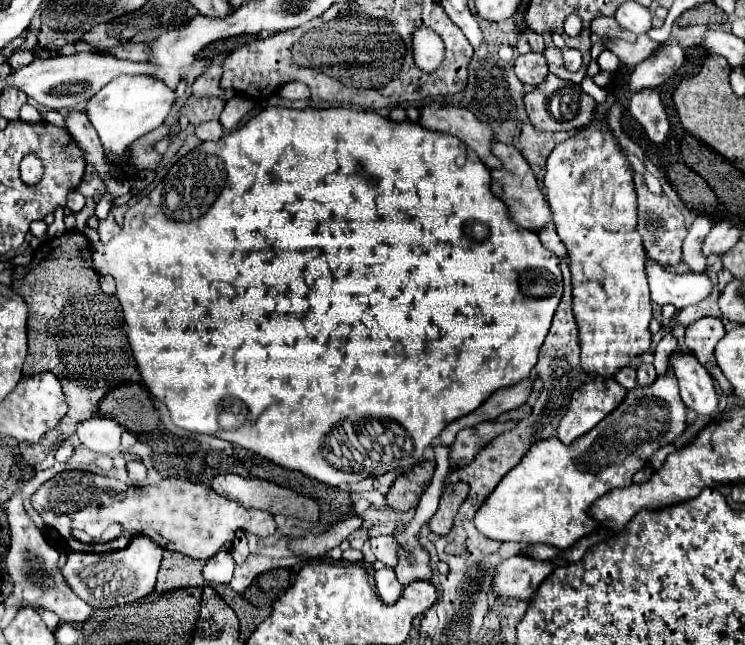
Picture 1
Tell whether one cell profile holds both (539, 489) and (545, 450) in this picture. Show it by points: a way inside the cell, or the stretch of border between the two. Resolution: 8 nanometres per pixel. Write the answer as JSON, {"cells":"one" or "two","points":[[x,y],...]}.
{"cells":"one","points":[[537,471]]}

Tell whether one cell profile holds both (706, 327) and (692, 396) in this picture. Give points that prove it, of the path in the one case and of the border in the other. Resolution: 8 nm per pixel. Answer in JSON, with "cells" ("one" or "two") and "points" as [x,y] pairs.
{"cells":"two","points":[[687,352],[693,353],[697,357],[697,360],[714,379],[715,384]]}

